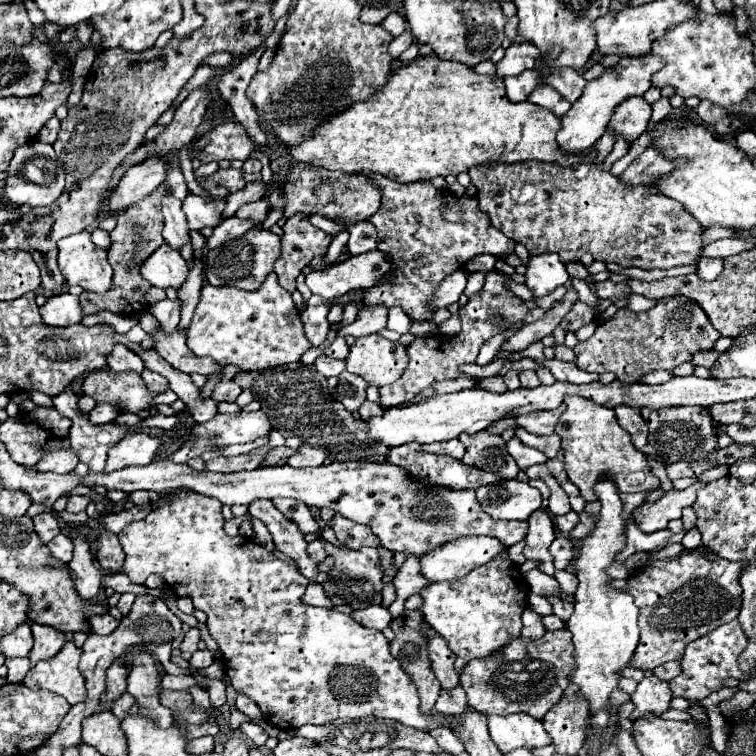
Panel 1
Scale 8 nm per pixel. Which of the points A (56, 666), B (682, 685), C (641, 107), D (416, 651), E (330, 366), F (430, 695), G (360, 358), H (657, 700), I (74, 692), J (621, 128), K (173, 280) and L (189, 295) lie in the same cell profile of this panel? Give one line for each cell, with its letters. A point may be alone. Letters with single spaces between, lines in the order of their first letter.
A I
B
C J
D F
E
G
H
K
L

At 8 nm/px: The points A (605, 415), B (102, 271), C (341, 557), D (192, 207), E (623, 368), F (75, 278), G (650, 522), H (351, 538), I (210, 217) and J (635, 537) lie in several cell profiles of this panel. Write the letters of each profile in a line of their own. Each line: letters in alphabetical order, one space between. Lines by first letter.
A
B F
C
D I
E
G
H
J

